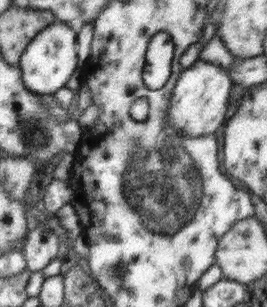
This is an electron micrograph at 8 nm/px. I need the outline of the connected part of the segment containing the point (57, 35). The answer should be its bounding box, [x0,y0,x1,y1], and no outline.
[19,21,79,95]

